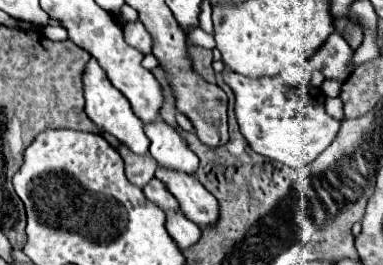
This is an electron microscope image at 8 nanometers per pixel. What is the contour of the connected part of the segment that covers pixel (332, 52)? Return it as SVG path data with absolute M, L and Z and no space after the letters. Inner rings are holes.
M335 31L329 35L329 41L325 41L325 45L313 55L313 59L307 61L307 69L321 71L325 75L325 79L345 81L351 75L351 71L349 71L351 59L353 59L353 49Z

